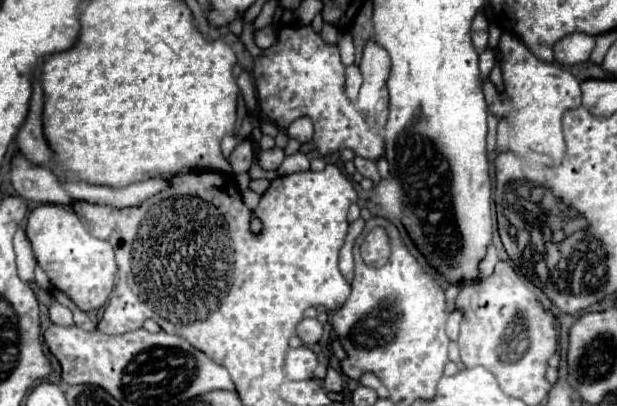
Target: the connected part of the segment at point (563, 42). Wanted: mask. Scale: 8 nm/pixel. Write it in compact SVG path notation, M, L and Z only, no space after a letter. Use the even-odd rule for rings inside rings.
M572 33L572 35L566 35L564 39L560 39L556 43L554 57L562 65L574 65L574 63L586 61L590 57L592 49L594 49L594 37L592 35Z

